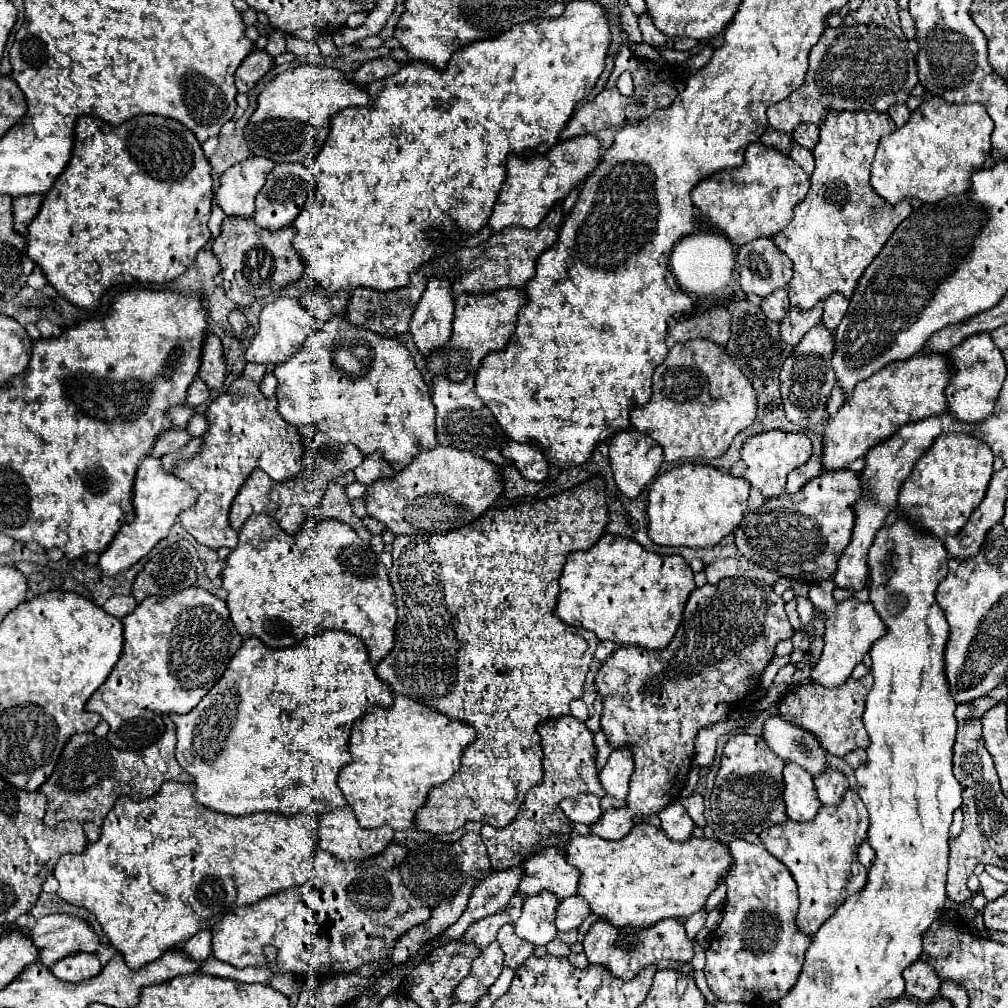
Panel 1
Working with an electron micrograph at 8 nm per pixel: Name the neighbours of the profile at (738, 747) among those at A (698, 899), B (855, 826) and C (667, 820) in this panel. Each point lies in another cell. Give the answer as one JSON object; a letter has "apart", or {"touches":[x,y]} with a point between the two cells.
{"A":{"touches":[722,841]},"B":{"touches":[773,824]},"C":"apart"}

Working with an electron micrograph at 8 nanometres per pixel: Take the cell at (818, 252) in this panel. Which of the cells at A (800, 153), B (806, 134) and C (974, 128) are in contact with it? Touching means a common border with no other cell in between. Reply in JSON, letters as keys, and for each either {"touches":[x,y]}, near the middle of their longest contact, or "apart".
{"A":{"touches":[814,162]},"B":{"touches":[818,137]},"C":{"touches":[870,174]}}

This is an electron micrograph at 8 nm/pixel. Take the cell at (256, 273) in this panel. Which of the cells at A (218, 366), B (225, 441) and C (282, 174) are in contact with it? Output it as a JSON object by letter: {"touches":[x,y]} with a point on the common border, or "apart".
{"A":"apart","B":"apart","C":{"touches":[268,228]}}

